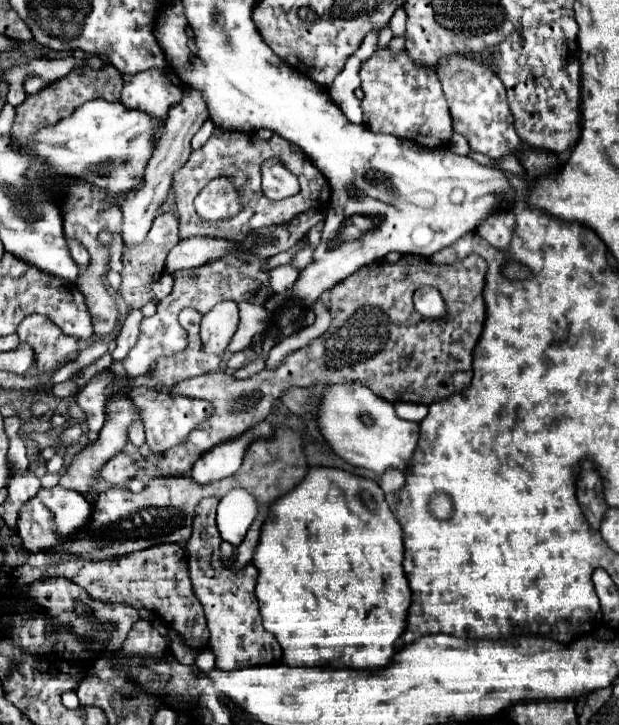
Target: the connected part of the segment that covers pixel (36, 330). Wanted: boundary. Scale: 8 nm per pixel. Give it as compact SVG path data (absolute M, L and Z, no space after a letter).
M28 315L18 331L20 341L28 341L38 357L38 375L54 373L60 365L72 361L78 353L78 339L64 335L48 317Z

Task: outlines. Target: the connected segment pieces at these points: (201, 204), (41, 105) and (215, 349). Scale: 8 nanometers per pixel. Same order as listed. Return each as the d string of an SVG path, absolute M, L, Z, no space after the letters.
M218 177L200 191L194 205L202 219L218 221L236 215L242 209L242 199L226 177Z
M106 65L102 71L94 71L90 67L84 67L84 73L78 73L74 69L64 79L44 87L40 93L28 95L26 101L16 107L16 121L12 127L12 137L18 145L26 145L32 139L34 131L38 131L46 125L54 125L58 119L72 115L76 107L80 107L82 103L86 103L90 99L102 97L106 101L118 101L120 89L122 89L122 73L114 65Z
M236 301L218 303L212 311L202 315L200 321L200 337L206 351L222 355L236 329L238 329L238 303Z

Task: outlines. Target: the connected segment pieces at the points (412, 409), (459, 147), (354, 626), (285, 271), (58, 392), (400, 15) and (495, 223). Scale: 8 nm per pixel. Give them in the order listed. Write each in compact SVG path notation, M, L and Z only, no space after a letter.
M404 401L394 403L394 409L396 409L398 417L408 419L408 421L416 421L416 423L420 423L426 417L426 413L428 413L428 407L426 405L420 405L420 403L404 403Z
M454 132L450 139L449 150L457 155L467 155L470 147L461 134Z
M310 467L308 473L306 473L306 477L298 483L298 487L294 487L292 491L288 491L286 495L282 495L280 499L276 499L276 501L270 505L268 517L266 517L266 521L264 521L264 527L262 527L262 531L260 531L260 539L258 539L258 545L256 545L256 549L254 549L254 557L252 557L252 563L254 563L254 567L258 569L256 597L258 597L258 605L260 605L262 625L264 625L266 631L274 633L276 639L278 639L278 643L282 645L282 651L284 651L284 659L282 659L282 661L284 661L286 665L292 665L292 667L348 667L348 669L352 667L352 669L378 669L378 667L390 665L390 659L392 659L392 655L396 653L396 643L398 643L402 631L406 629L406 611L408 611L408 607L410 607L412 603L412 593L408 579L406 579L404 569L402 569L402 555L404 555L404 545L402 545L402 529L400 529L400 523L394 519L392 511L388 509L388 503L386 503L386 499L384 499L384 491L380 489L380 485L378 485L376 481L366 479L366 477L358 477L358 475L350 473L350 471L342 471L342 469L336 469L336 467Z
M282 265L270 271L270 287L274 293L288 291L296 281L296 269L292 265Z
M64 381L64 383L58 383L58 385L52 385L52 393L56 395L56 397L70 397L70 395L74 395L78 389L74 387L74 383L72 381Z
M398 9L394 13L394 17L390 19L390 29L392 29L392 37L394 35L400 37L400 35L406 33L406 13L404 13L404 9Z
M512 213L492 215L476 225L476 233L498 249L506 249L506 245L510 243L512 231L514 231L514 215Z

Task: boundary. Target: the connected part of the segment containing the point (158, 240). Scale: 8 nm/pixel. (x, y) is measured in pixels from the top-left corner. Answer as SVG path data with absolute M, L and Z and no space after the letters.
M160 213L154 219L152 229L146 235L144 243L140 243L136 247L126 247L124 245L124 249L122 249L122 263L126 267L126 277L122 277L122 285L120 285L120 289L116 293L126 301L126 305L130 309L142 309L148 301L154 299L152 283L156 283L162 277L166 255L180 241L178 237L180 237L178 235L178 219L172 213Z

